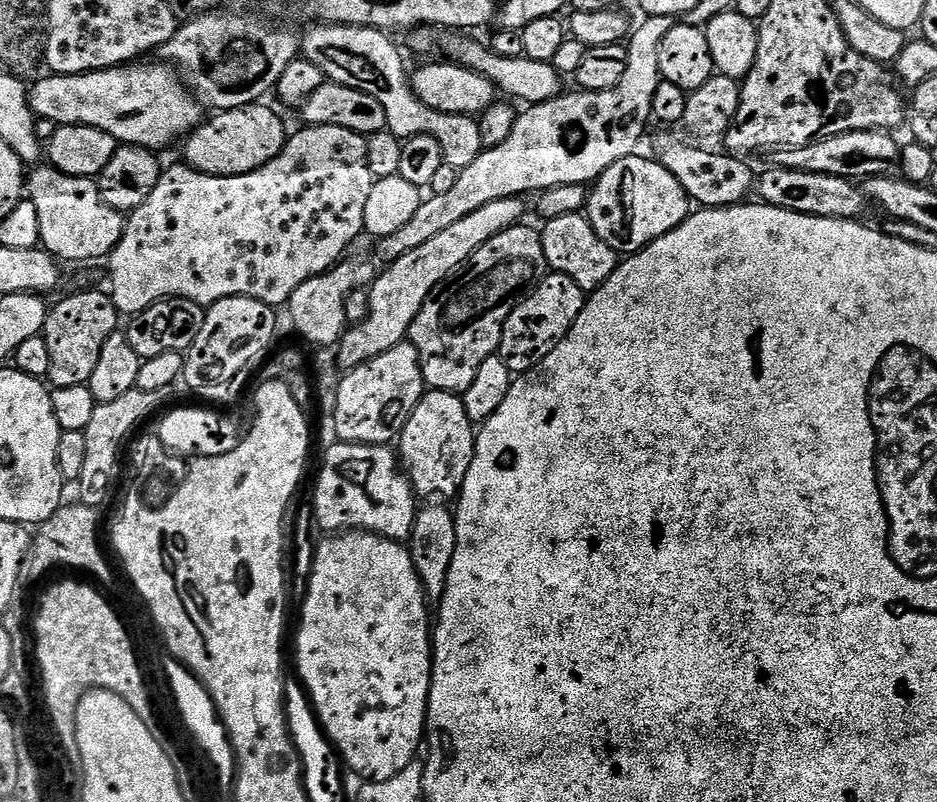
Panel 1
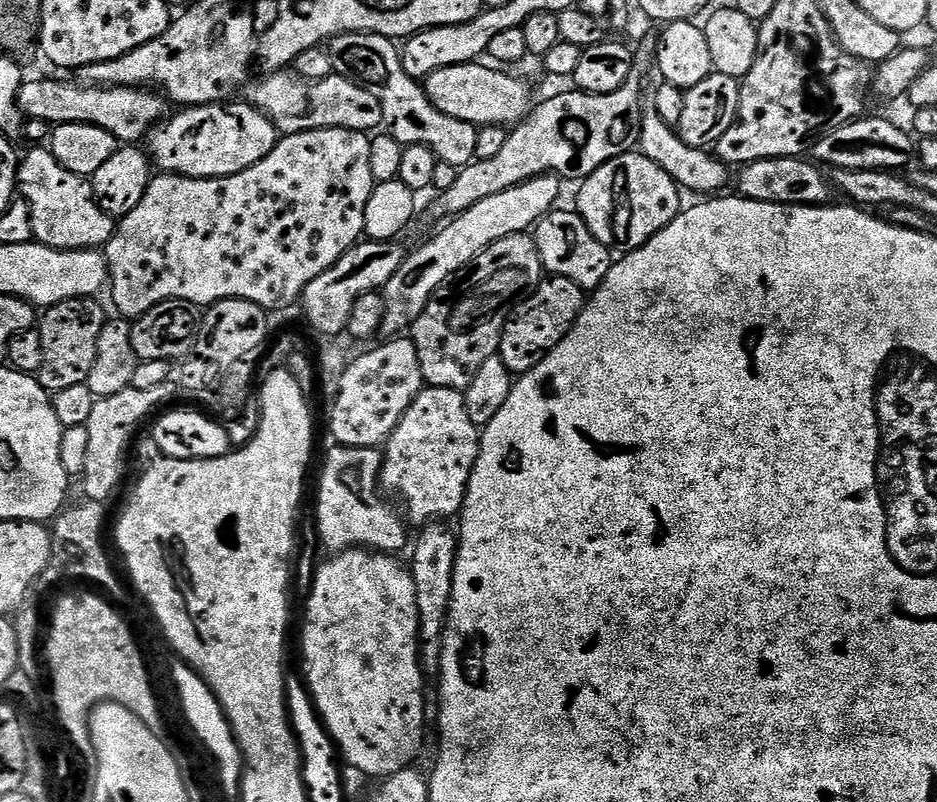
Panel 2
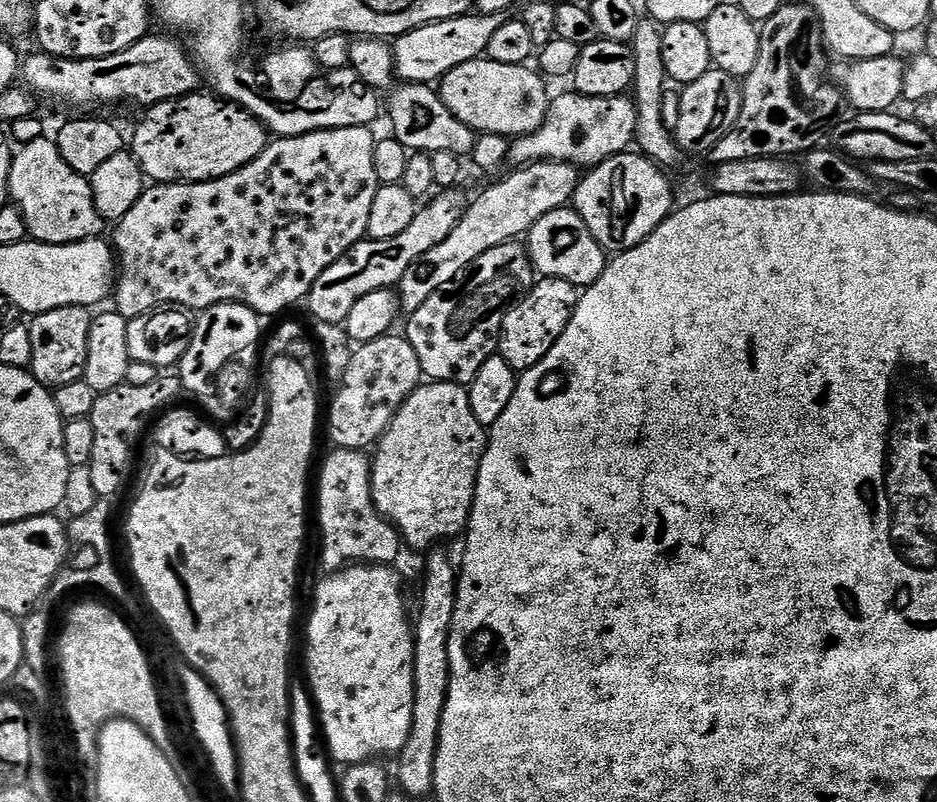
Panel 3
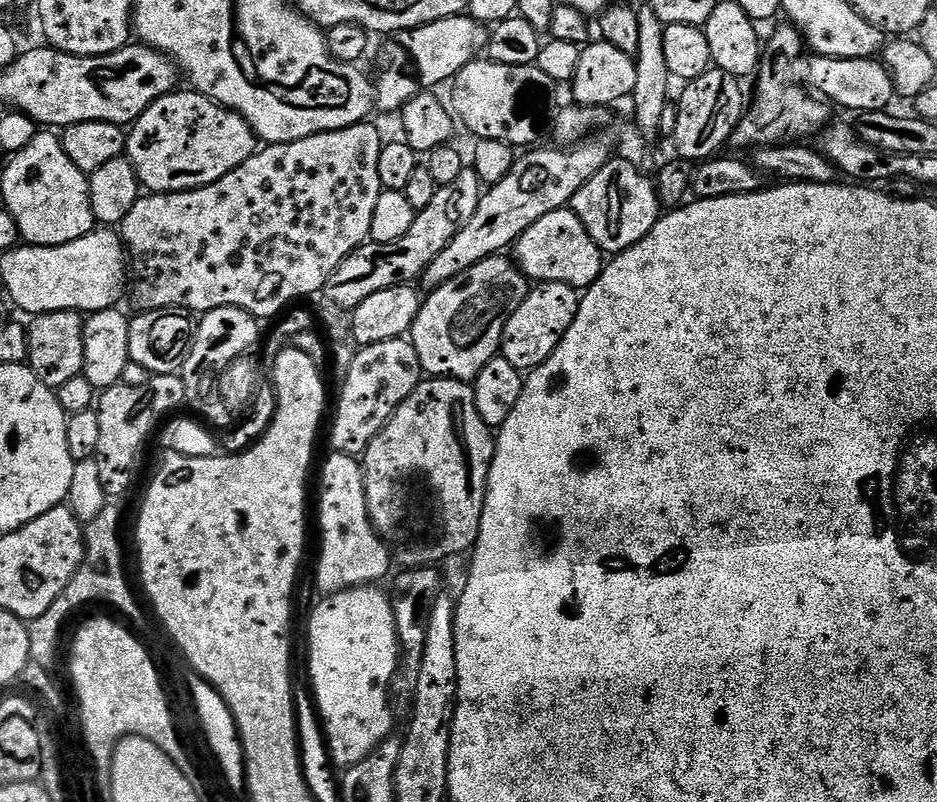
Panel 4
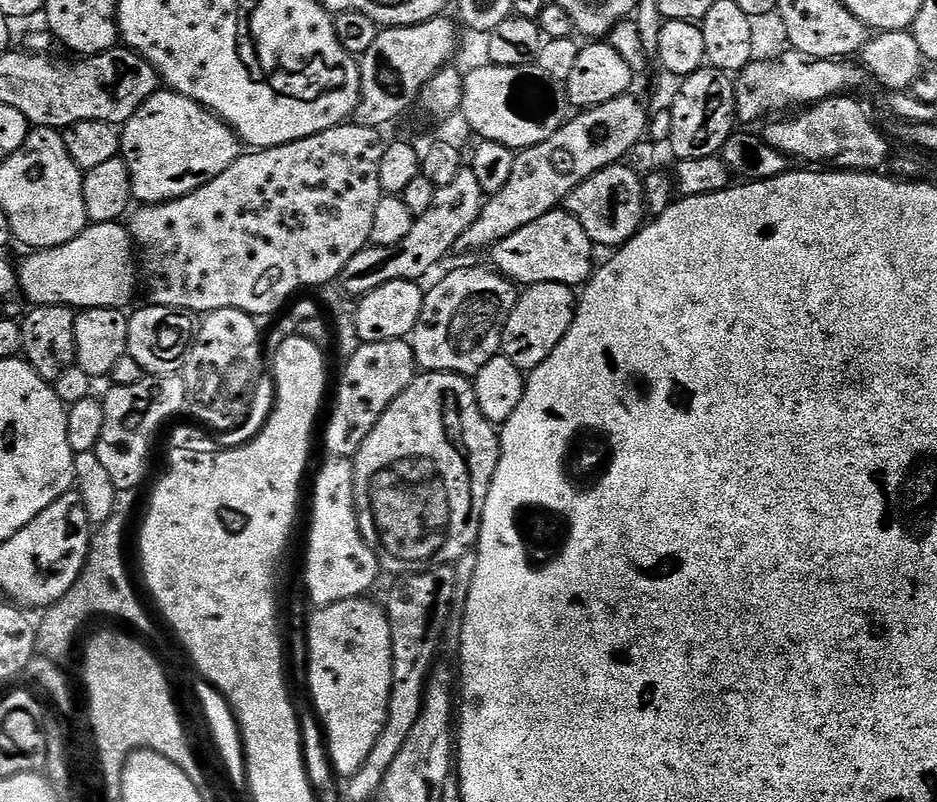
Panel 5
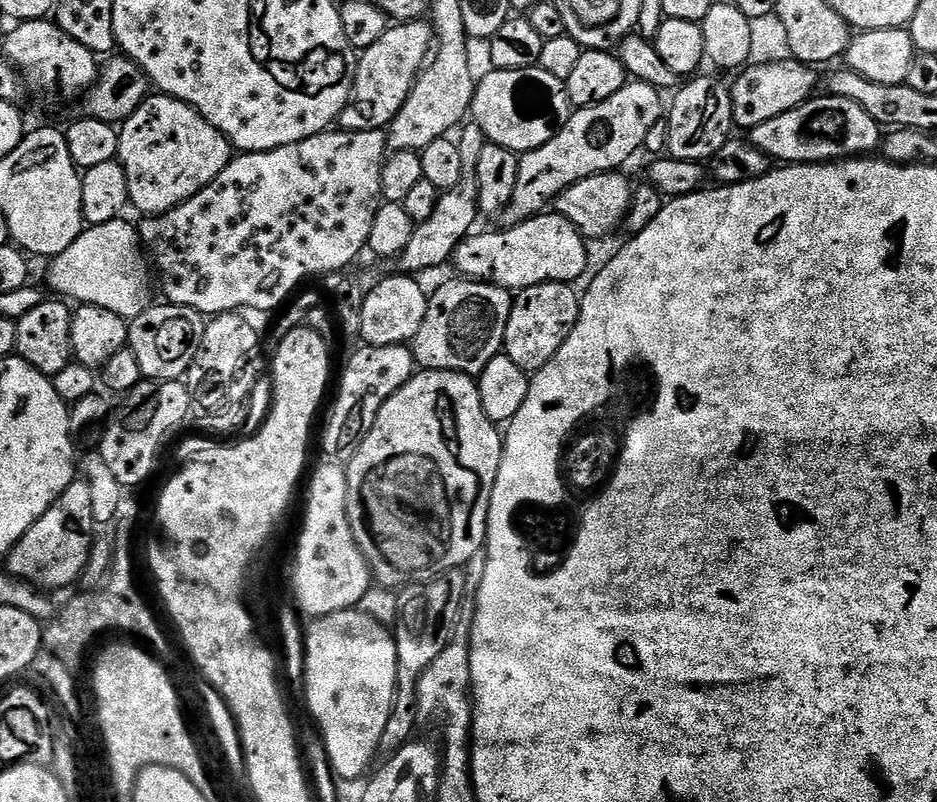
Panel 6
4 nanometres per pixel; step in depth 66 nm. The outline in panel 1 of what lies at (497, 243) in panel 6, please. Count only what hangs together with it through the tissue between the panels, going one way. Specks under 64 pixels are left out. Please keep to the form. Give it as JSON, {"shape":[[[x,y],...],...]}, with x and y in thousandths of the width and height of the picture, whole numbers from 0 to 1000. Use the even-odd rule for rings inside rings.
{"shape":[[[614,264],[600,267],[600,272],[591,272],[580,281],[576,296],[578,312],[583,312],[583,327],[589,339],[598,339],[601,344],[613,347],[617,357],[625,367],[631,367],[641,359],[655,342],[660,328],[660,315],[647,307],[642,297],[634,287],[626,268]]]}

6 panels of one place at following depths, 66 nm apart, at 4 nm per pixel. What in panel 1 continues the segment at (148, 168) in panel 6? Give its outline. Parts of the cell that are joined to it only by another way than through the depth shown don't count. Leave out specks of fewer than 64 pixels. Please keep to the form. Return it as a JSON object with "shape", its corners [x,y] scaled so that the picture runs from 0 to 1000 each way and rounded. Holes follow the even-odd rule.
{"shape":[[[274,127],[272,130],[264,130],[257,135],[251,135],[250,137],[241,137],[240,140],[231,140],[223,143],[226,146],[223,150],[221,146],[207,163],[202,165],[195,176],[195,203],[203,209],[210,209],[211,213],[219,214],[225,219],[257,219],[284,207],[284,202],[291,200],[303,186],[303,176],[305,173],[302,147],[292,136],[285,135],[284,131],[285,128]]]}

